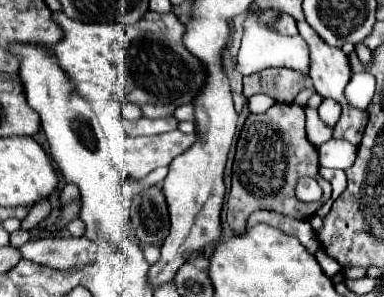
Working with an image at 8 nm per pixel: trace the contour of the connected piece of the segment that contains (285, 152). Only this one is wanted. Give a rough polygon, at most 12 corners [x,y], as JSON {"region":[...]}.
{"region":[[305,108],[249,114],[237,140],[227,224],[255,210],[307,220],[295,196],[315,178]]}

